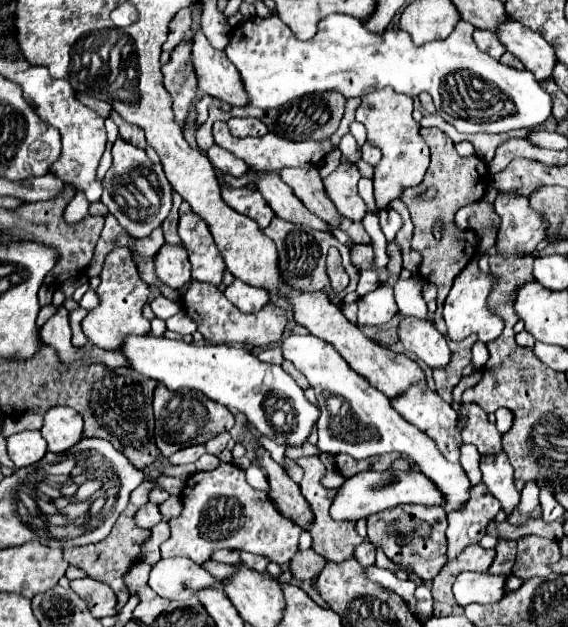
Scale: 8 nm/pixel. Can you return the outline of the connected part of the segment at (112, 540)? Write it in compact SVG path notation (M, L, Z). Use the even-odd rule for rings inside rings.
M160 475L160 477L150 479L150 481L148 481L148 479L142 481L142 485L132 491L128 507L122 511L122 515L118 517L116 525L112 527L110 535L108 535L104 541L94 543L94 545L86 545L86 547L68 547L68 549L64 549L64 559L66 559L70 565L84 569L92 579L102 581L102 583L106 583L106 585L112 587L112 591L114 591L116 597L118 597L118 609L124 607L124 603L128 601L128 595L130 595L128 589L126 589L126 585L124 585L126 569L130 569L130 565L134 565L134 561L138 561L138 557L140 557L140 543L150 537L150 531L138 529L138 527L134 525L134 513L136 513L142 505L148 503L148 493L150 493L154 487L166 489L166 487L178 487L178 485L180 485L180 479L176 479L176 477L166 477L166 475Z

